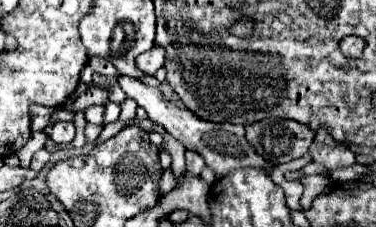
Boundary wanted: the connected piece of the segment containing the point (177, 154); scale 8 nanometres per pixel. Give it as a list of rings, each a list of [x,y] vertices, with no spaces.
[[[154,126],[154,128],[156,128],[156,132],[160,132],[160,134],[164,136],[164,144],[162,144],[162,148],[170,152],[170,156],[172,156],[172,170],[174,170],[174,176],[176,176],[176,180],[180,180],[180,178],[182,178],[182,172],[184,172],[184,152],[186,152],[186,148],[184,148],[178,140],[174,140],[164,128],[160,128],[160,126]]]

